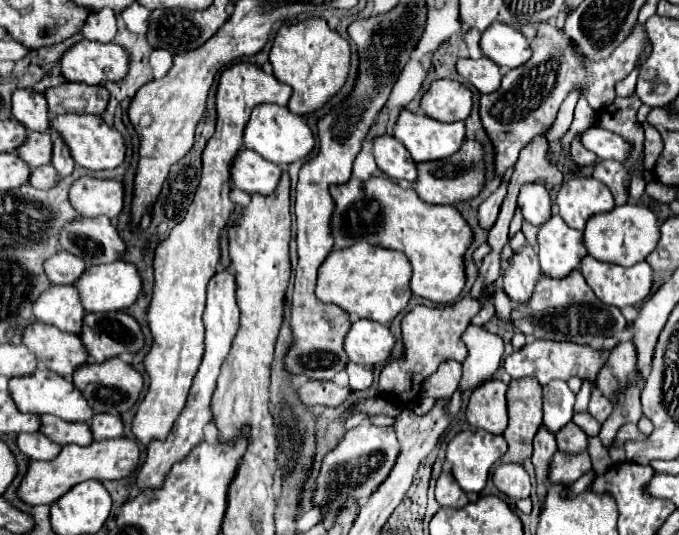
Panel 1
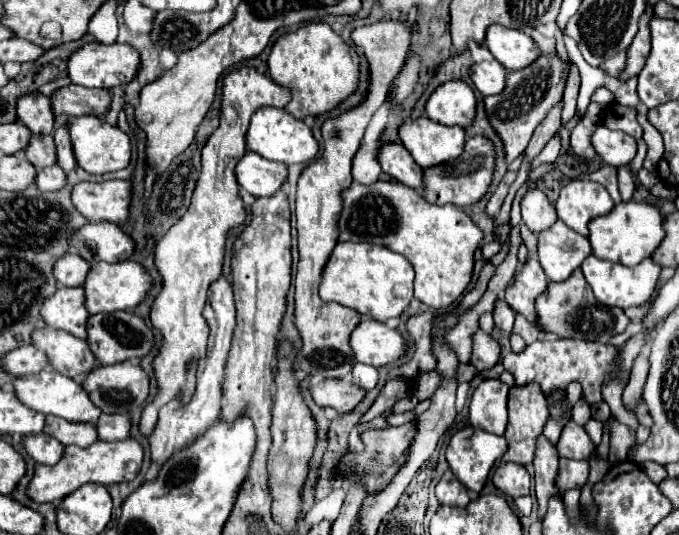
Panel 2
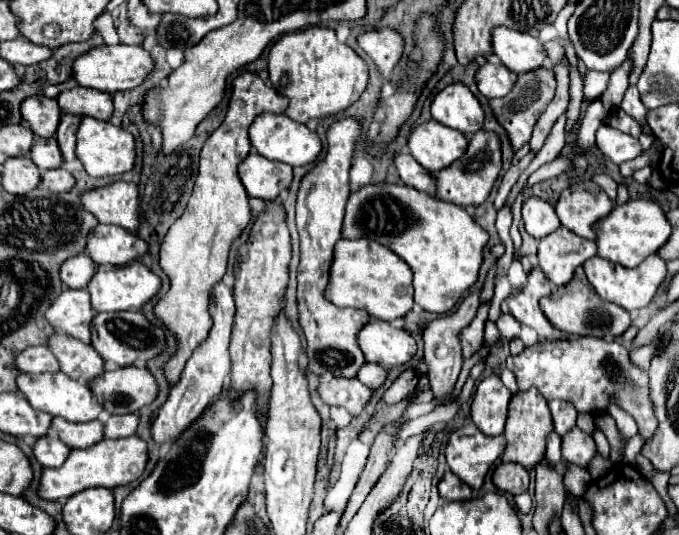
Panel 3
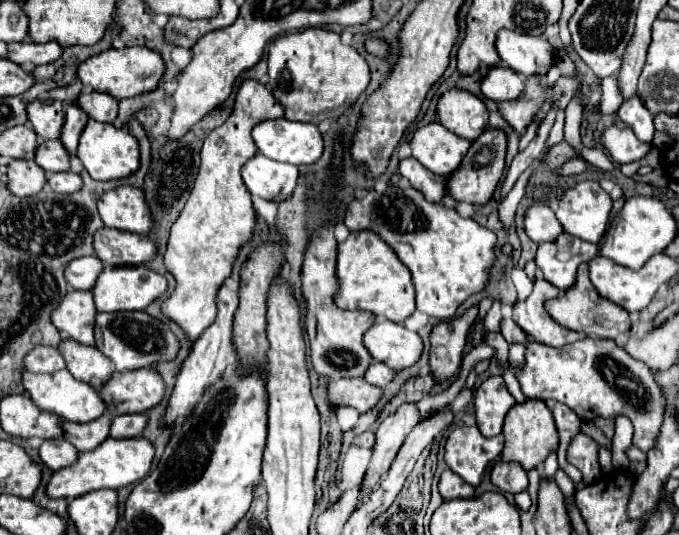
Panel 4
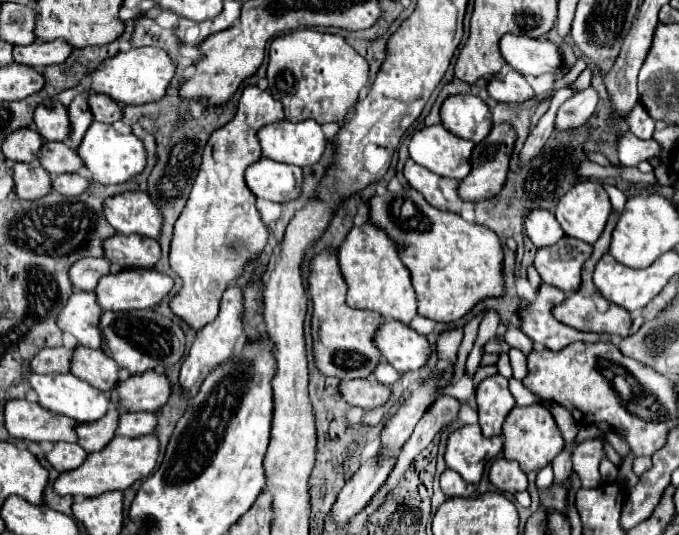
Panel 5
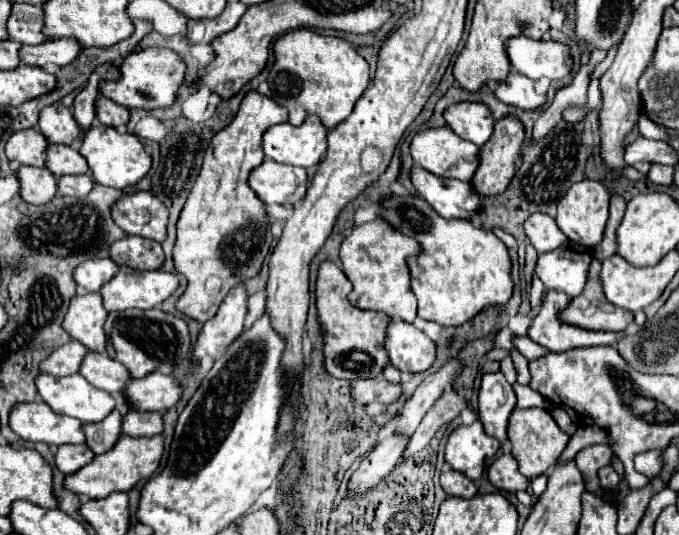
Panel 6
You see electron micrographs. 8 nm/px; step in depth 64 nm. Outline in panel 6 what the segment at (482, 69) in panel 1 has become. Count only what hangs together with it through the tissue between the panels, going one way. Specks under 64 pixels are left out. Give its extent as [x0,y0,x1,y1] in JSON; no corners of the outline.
[494,74,546,110]

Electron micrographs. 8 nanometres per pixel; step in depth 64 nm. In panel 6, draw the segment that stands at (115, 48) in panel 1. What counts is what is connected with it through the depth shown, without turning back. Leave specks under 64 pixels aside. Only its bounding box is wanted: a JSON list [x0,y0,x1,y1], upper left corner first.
[100,48,186,110]

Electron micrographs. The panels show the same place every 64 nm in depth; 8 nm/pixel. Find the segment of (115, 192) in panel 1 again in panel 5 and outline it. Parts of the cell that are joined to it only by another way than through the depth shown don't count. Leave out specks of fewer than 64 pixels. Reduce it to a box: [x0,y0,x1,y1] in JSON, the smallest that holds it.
[104,192,164,240]

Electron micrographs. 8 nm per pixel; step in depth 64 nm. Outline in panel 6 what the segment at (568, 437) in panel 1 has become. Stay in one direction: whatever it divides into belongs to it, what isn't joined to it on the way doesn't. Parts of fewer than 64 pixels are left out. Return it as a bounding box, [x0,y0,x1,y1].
[576,444,614,492]

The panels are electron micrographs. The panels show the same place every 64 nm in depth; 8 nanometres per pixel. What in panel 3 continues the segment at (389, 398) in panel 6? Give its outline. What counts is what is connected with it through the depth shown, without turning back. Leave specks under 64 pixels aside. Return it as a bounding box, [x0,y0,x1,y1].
[318,377,372,416]

